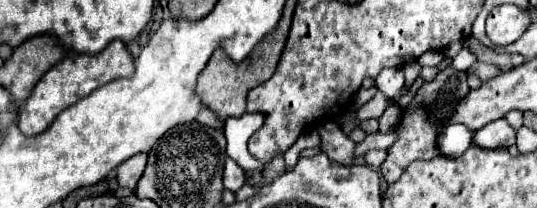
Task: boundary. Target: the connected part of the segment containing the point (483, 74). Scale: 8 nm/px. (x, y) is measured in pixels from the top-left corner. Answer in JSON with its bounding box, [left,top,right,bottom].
[467,63,501,81]

